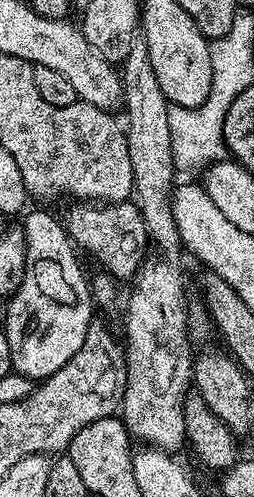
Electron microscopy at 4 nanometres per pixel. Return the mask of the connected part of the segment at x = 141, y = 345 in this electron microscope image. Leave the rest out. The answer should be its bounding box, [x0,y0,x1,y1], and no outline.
[119,42,195,454]

